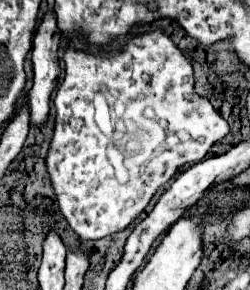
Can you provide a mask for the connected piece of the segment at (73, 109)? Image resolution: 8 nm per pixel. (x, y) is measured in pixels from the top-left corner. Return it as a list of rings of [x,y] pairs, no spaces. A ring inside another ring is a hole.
[[[156,30],[136,36],[120,52],[88,54],[68,48],[64,54],[64,80],[56,90],[56,126],[46,156],[48,172],[62,174],[52,180],[60,212],[80,240],[98,240],[126,228],[150,202],[154,192],[164,186],[172,174],[206,152],[228,134],[228,122],[214,110],[208,98],[194,92],[194,74],[186,56],[172,40]],[[102,94],[110,124],[102,126],[96,112],[96,96]]]

